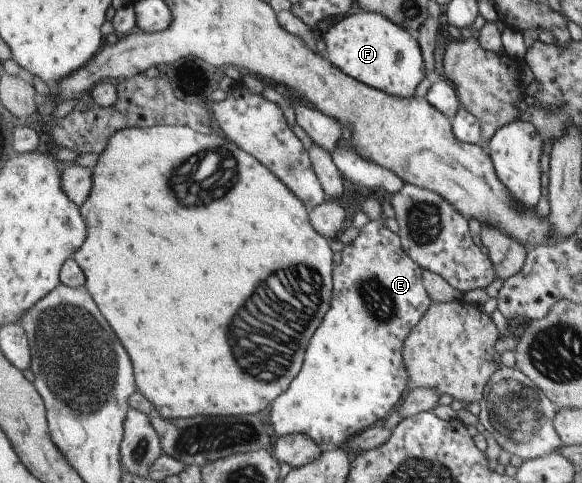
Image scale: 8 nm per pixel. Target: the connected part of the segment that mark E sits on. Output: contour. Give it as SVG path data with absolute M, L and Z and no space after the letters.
M384 214L380 215L379 219L370 221L361 230L361 235L351 244L347 244L341 252L343 261L335 267L335 291L333 291L333 309L329 311L329 317L325 317L325 321L321 323L321 329L317 331L317 337L313 337L311 345L309 345L309 353L305 357L305 369L301 369L301 373L297 375L297 381L293 381L293 385L289 387L273 404L268 416L268 422L275 431L275 437L281 436L308 436L321 449L328 448L344 448L345 445L362 432L365 432L373 423L379 419L386 420L391 411L395 411L395 405L399 401L403 401L406 397L407 381L409 381L408 367L404 361L404 348L407 342L409 333L414 331L419 323L425 318L425 315L432 307L431 299L424 287L423 273L421 268L407 253L404 251L401 239L398 233L389 231L385 223Z

